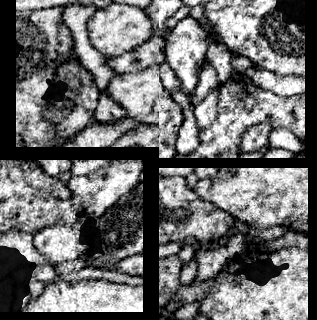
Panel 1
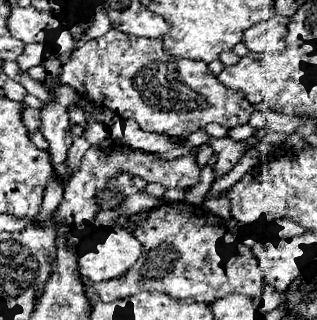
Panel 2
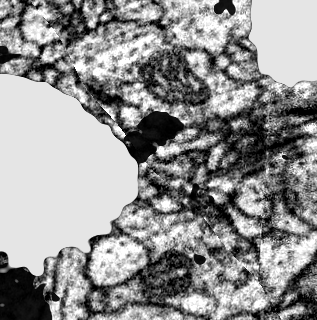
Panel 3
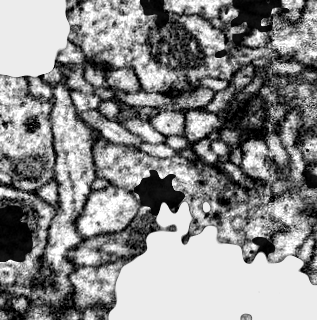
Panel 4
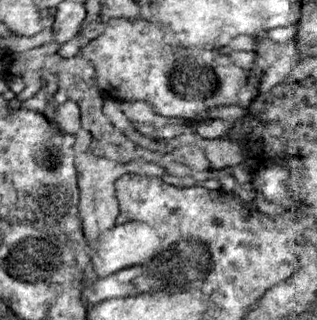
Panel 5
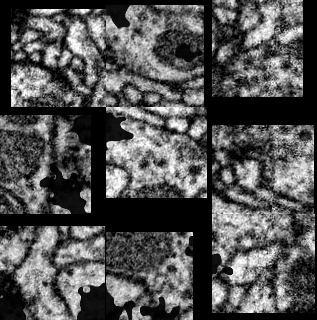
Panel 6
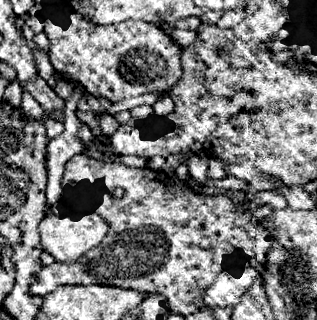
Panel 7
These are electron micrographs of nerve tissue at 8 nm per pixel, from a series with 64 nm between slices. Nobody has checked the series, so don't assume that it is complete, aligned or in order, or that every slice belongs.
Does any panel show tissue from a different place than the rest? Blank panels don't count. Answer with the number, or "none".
none

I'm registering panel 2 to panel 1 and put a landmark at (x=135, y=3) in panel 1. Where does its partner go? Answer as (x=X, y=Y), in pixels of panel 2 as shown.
(x=131, y=228)

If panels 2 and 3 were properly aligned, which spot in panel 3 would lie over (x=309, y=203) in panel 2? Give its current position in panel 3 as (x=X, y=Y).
(x=311, y=199)

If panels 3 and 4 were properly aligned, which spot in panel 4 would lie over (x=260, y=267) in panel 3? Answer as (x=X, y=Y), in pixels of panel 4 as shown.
(x=269, y=228)

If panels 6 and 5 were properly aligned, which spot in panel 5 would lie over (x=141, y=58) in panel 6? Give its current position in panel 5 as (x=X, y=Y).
(x=153, y=95)

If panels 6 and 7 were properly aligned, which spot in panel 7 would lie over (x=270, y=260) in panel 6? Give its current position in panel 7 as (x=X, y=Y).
(x=262, y=270)

